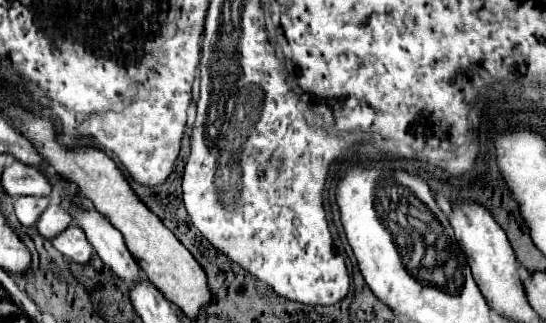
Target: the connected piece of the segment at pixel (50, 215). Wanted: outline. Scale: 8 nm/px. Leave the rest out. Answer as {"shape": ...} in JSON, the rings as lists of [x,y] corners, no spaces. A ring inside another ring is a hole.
{"shape":[[[50,205],[46,207],[46,211],[40,215],[36,229],[42,237],[52,239],[56,237],[60,231],[64,231],[70,225],[70,215],[68,211],[64,211],[62,205]]]}

